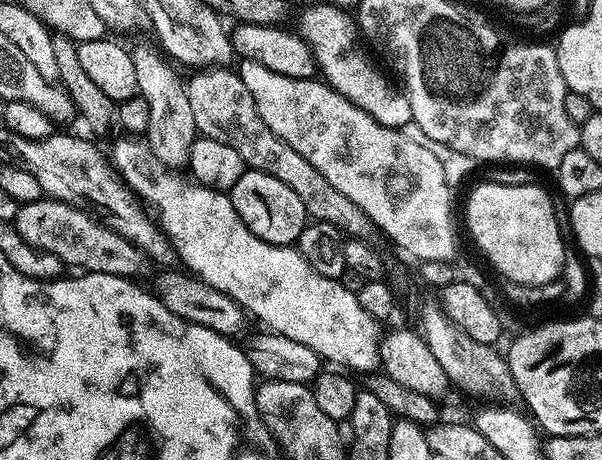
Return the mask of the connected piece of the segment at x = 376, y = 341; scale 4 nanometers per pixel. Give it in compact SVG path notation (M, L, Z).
M124 139L128 140L120 140L113 146L110 163L128 191L143 201L153 213L156 211L160 215L160 231L171 244L173 253L184 259L183 267L191 275L214 286L214 290L222 290L227 296L234 298L234 302L238 302L241 308L251 315L253 312L264 323L265 329L282 334L286 338L294 338L294 342L302 342L302 346L310 346L310 350L320 355L321 361L328 363L329 360L332 363L329 365L353 368L348 369L353 373L371 373L371 368L375 369L379 365L381 335L376 332L378 324L370 318L370 314L366 314L366 310L362 310L362 306L358 306L355 292L346 290L346 286L342 286L339 280L322 278L322 274L318 274L295 247L271 244L258 239L246 226L246 222L238 218L229 193L203 188L187 175L166 168L143 139Z

